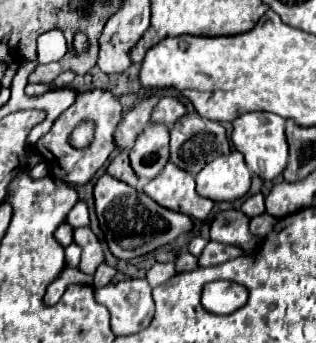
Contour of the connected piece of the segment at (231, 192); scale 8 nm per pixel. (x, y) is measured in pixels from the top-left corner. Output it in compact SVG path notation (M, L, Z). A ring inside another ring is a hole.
M240 152L218 156L196 176L196 192L214 202L232 202L250 188L250 170Z

